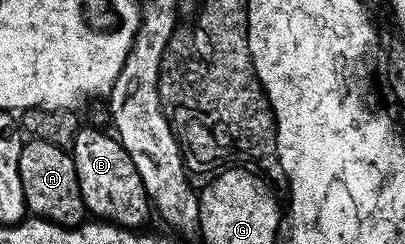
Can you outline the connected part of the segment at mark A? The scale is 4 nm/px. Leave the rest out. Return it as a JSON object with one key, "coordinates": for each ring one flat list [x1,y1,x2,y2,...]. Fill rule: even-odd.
{"coordinates":[[28,139,21,150,19,177,23,201,32,217,59,224,62,228,78,228,88,219,89,213,81,198,81,186,77,182,77,166,74,155,53,142]]}

